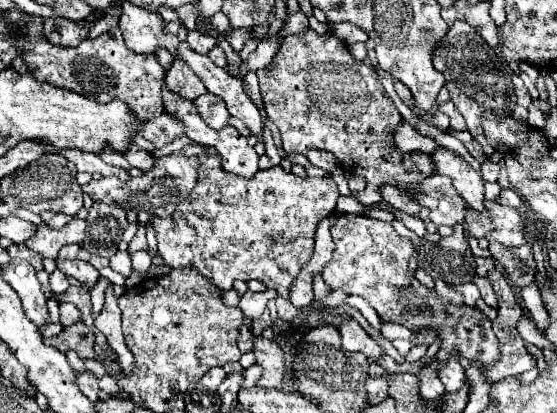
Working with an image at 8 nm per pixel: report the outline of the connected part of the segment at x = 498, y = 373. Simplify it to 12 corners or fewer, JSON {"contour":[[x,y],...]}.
{"contour":[[493,268],[487,278],[499,298],[493,322],[501,360],[489,368],[497,382],[535,366],[519,336],[523,308],[507,284]]}

